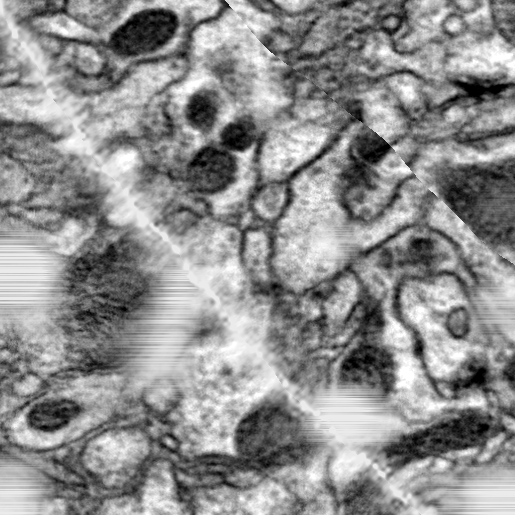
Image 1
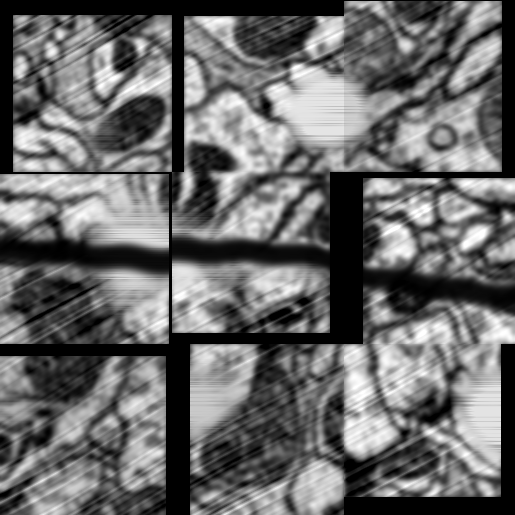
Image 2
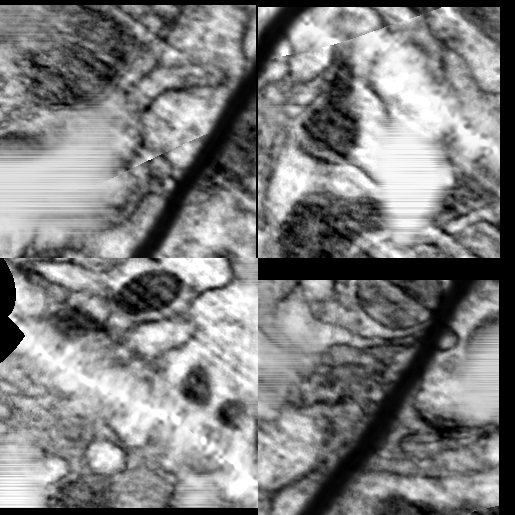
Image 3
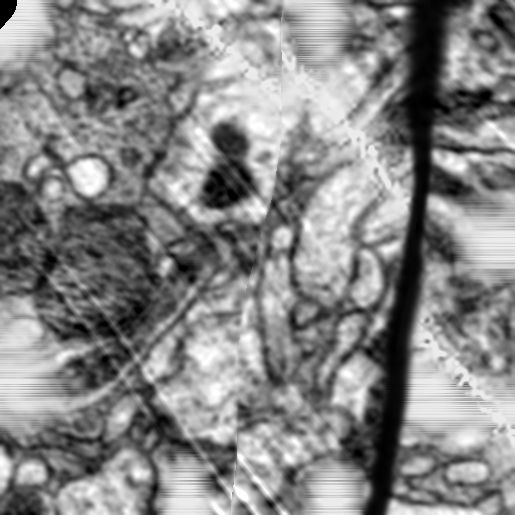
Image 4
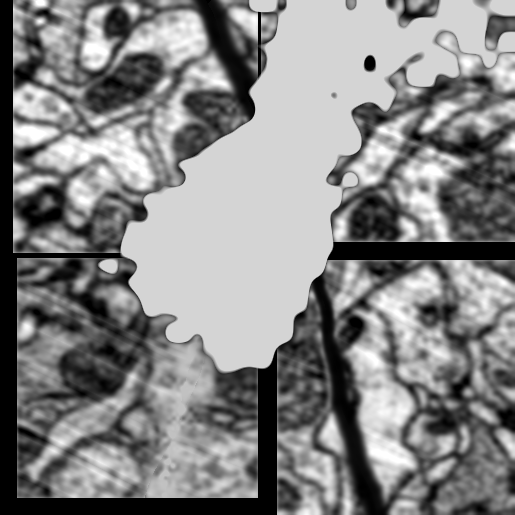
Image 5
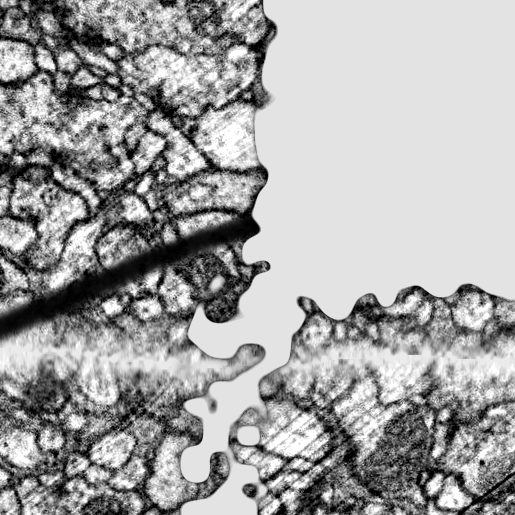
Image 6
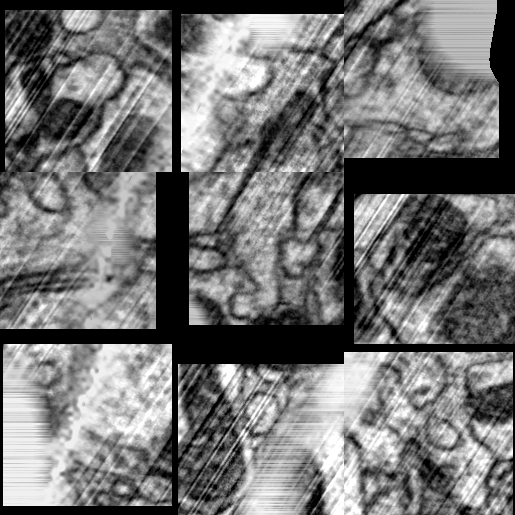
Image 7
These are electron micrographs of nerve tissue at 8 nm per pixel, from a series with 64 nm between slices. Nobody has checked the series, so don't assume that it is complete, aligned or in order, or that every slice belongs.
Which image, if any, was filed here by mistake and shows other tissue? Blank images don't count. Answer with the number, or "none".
6

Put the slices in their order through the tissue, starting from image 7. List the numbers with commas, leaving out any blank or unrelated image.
7, 5, 2, 1, 3, 4

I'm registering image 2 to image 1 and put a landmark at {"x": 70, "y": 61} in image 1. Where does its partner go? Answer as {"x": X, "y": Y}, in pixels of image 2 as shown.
{"x": 57, "y": 149}

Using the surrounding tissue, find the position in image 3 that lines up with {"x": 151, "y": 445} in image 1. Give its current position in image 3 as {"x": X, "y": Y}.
{"x": 149, "y": 183}

